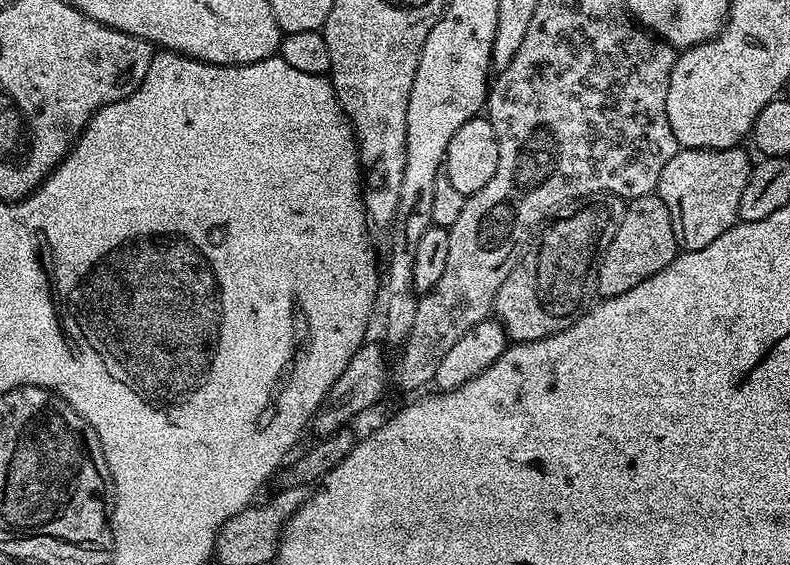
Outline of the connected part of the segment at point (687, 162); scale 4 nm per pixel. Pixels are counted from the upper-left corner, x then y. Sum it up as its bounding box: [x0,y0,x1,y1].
[656,146,753,252]

